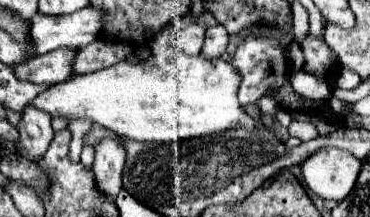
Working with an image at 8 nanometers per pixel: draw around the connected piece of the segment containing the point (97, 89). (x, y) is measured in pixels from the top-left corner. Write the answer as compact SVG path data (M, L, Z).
M169 51L169 53L153 53L153 57L145 63L123 61L89 75L71 75L63 83L47 87L29 105L49 113L53 119L55 117L65 117L69 121L89 119L127 139L167 143L167 141L223 133L239 125L255 129L255 121L241 109L237 101L237 87L239 87L239 75L229 61L223 61L223 59L209 61L201 55L191 57L179 51Z

